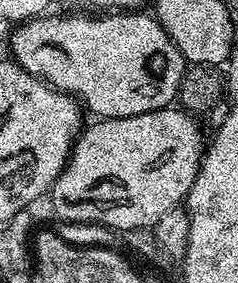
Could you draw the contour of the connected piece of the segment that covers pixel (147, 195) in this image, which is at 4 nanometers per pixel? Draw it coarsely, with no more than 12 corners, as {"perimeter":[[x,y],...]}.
{"perimeter":[[182,108],[98,118],[48,201],[117,232],[179,209],[204,130]]}

